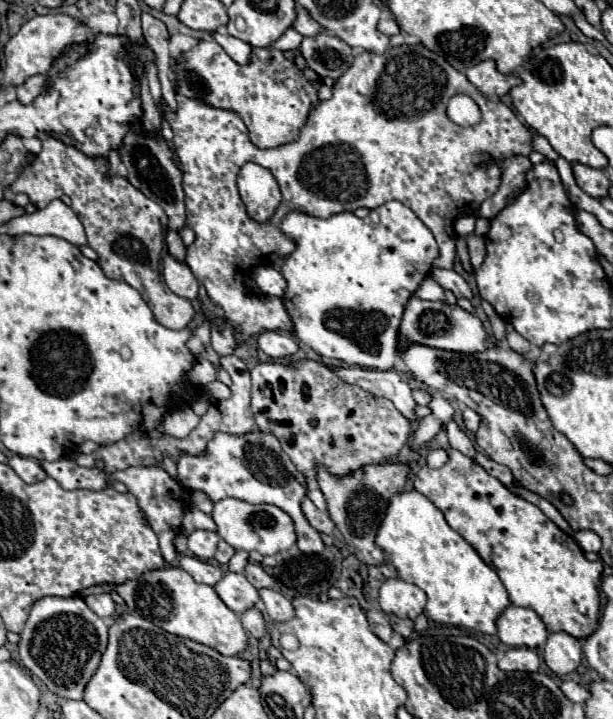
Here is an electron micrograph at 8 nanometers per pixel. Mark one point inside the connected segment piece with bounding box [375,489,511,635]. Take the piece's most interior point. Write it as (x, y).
(462, 590)

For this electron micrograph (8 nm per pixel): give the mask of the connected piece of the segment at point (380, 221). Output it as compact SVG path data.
M389 201L371 209L365 219L349 211L327 219L303 211L289 211L281 219L281 233L295 243L295 251L285 259L281 269L287 281L283 305L293 321L295 337L321 357L367 369L393 369L397 363L397 333L405 305L429 275L431 261L439 255L435 237L425 223L407 205Z

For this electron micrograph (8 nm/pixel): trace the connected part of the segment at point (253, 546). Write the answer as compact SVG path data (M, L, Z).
M223 499L219 503L213 503L211 517L217 525L217 535L223 541L227 541L233 549L259 551L261 555L275 555L279 551L287 551L297 541L293 519L275 505L267 503L253 505L241 499Z

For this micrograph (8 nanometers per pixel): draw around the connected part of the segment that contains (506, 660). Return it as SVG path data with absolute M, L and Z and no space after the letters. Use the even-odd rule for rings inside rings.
M527 647L509 649L505 657L499 661L499 669L501 671L537 671L539 655Z

